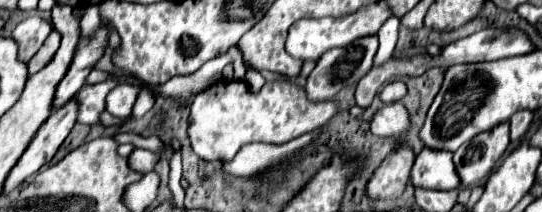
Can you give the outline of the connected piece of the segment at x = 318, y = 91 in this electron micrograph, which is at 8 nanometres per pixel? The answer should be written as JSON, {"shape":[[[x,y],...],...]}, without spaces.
{"shape":[[[363,36],[355,42],[351,42],[349,46],[343,46],[343,48],[333,48],[329,52],[325,52],[319,62],[315,64],[313,72],[309,74],[307,78],[307,84],[305,84],[305,92],[307,92],[307,98],[311,102],[323,102],[323,100],[331,100],[335,98],[335,94],[345,88],[345,86],[353,86],[357,84],[373,66],[373,56],[377,52],[377,36]]]}

